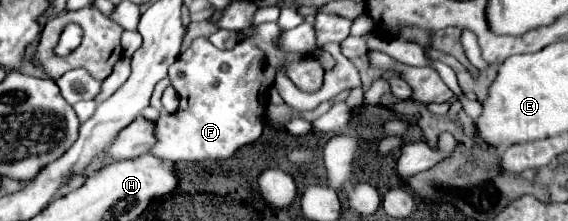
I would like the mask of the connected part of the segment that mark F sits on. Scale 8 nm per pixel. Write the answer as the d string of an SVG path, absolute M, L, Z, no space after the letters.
M275 22L261 24L255 30L257 34L253 38L239 42L231 50L219 50L207 38L197 38L179 54L169 68L169 80L181 102L175 114L155 120L155 146L149 150L151 156L167 162L227 160L241 146L255 142L264 128L258 119L265 112L263 94L272 86L279 66L287 66L287 76L303 92L315 92L323 86L323 68L315 56L293 56L277 50L275 40L281 30Z

